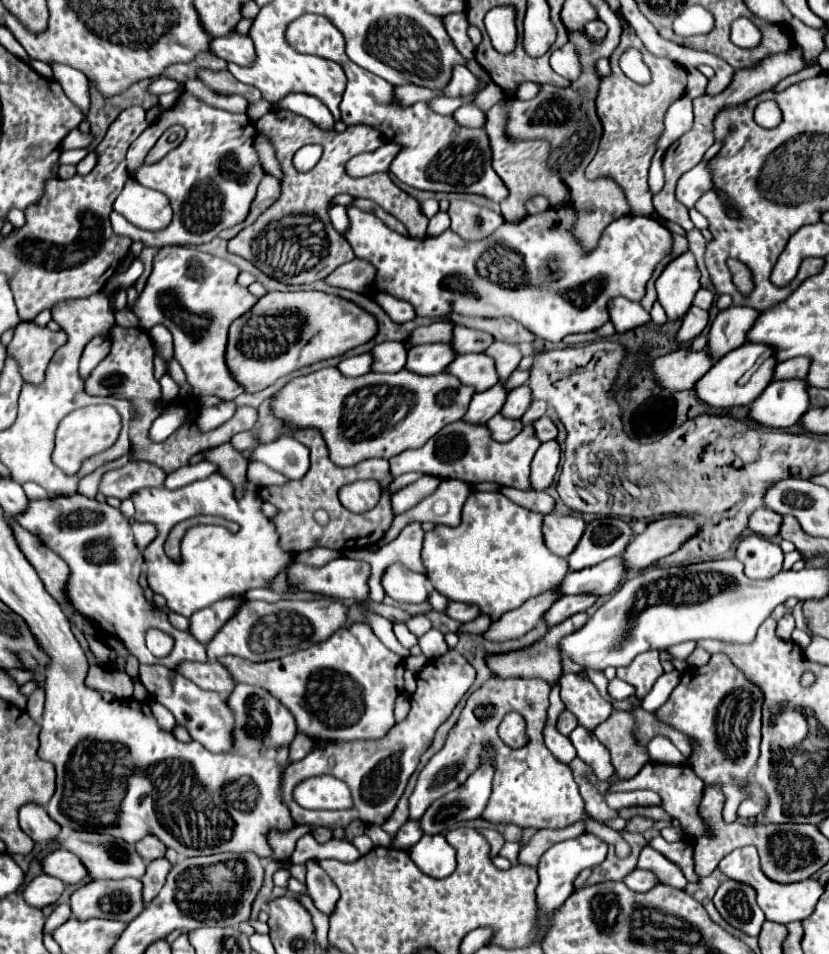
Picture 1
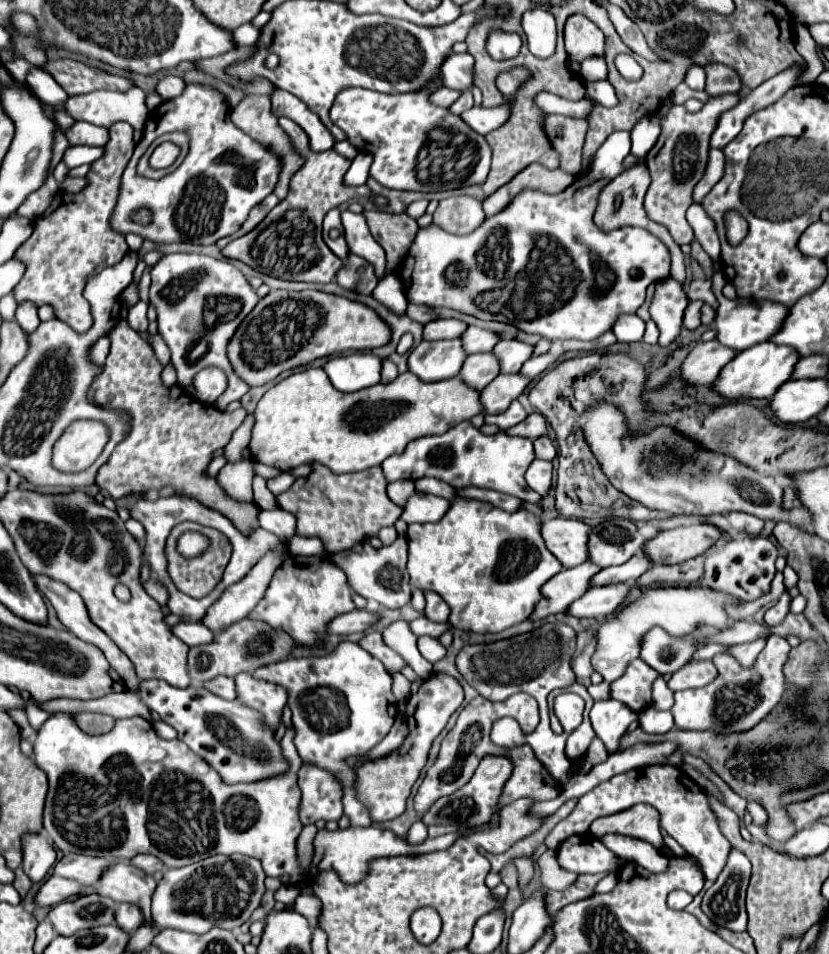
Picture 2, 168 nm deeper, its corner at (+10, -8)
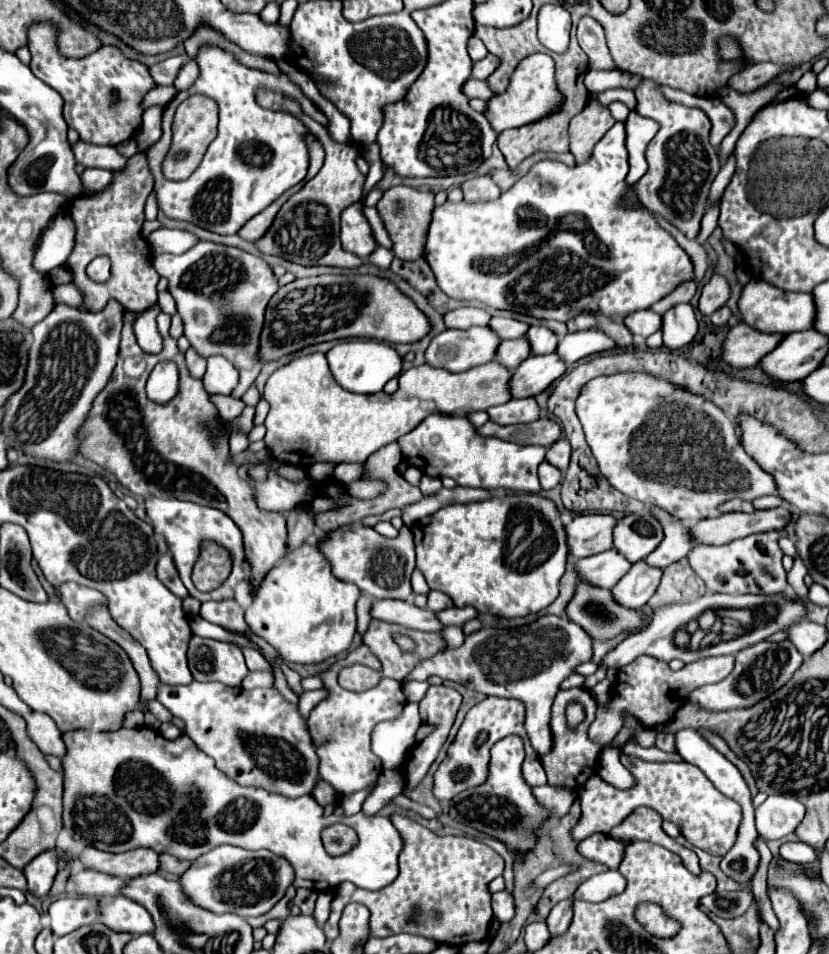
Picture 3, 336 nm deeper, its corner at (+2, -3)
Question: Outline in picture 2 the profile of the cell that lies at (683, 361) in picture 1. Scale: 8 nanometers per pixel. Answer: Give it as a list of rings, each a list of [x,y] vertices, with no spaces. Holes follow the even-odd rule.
[[[698,343],[680,365],[680,377],[688,385],[710,385],[736,351],[716,343]]]

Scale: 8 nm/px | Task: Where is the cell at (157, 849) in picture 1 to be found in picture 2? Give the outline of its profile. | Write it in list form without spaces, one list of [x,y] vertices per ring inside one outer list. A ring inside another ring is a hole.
[[[142,853],[142,855],[132,857],[132,859],[130,859],[130,863],[132,863],[132,865],[136,865],[136,867],[140,867],[142,871],[146,871],[148,875],[152,875],[152,873],[156,873],[156,871],[160,871],[160,869],[164,867],[160,859],[156,859],[154,855],[148,855],[148,853]]]

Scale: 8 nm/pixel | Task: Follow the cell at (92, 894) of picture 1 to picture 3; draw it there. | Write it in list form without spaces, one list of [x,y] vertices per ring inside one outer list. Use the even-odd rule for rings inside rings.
[[[62,898],[50,904],[50,928],[56,938],[78,930],[80,926],[88,926],[98,920],[94,898]]]

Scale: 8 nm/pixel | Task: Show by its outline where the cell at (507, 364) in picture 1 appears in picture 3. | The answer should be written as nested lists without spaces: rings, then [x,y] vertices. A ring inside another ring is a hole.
[[[532,326],[526,338],[530,340],[532,354],[552,354],[558,346],[558,336],[544,326]]]

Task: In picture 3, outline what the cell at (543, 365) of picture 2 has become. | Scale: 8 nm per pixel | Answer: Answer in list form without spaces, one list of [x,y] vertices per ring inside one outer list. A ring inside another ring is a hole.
[[[590,328],[590,330],[566,334],[560,340],[556,354],[560,354],[560,358],[564,358],[566,364],[574,364],[590,354],[598,354],[598,352],[606,352],[606,350],[614,350],[614,348],[618,348],[618,346],[610,336],[606,336],[604,332],[600,332],[596,328]]]

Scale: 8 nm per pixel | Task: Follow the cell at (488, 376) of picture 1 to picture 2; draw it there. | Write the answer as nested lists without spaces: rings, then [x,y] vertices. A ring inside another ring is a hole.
[[[476,353],[476,355],[468,355],[458,377],[470,387],[474,387],[476,391],[482,391],[490,381],[498,377],[498,373],[500,373],[500,365],[492,353]]]

